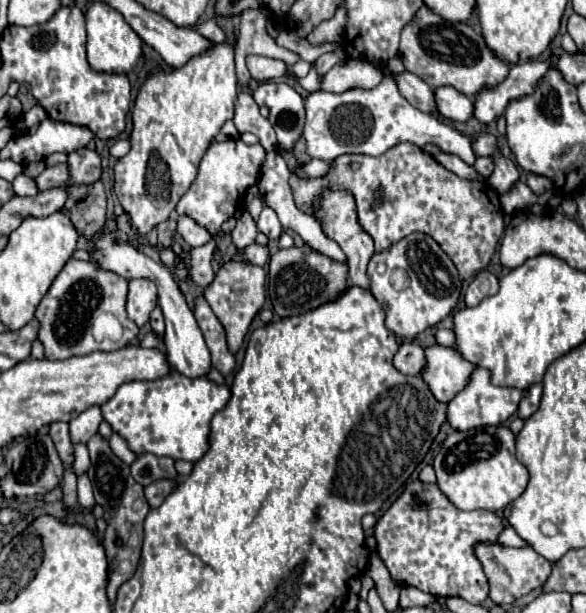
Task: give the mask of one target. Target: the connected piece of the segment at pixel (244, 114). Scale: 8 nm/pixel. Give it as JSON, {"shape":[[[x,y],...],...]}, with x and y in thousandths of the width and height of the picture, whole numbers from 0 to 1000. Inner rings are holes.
{"shape":[[[427,131],[423,140],[410,142],[406,162],[403,162],[403,184],[399,184],[399,204],[410,217],[433,217],[444,227],[444,237],[454,243],[454,250],[474,256],[471,246],[471,217],[454,191],[444,188],[437,165],[430,162],[425,142],[440,140],[440,134]]]}

